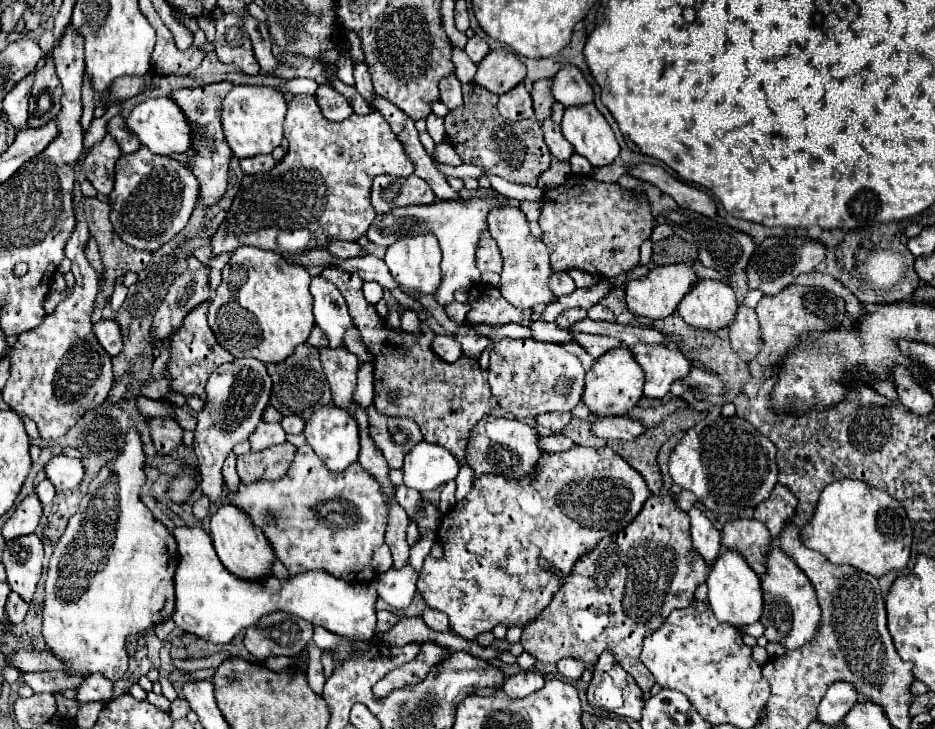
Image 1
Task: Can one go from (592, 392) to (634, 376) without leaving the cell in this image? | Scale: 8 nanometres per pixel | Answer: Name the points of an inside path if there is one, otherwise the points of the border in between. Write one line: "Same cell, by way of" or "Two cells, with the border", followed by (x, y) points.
Same cell, by way of (611, 381)

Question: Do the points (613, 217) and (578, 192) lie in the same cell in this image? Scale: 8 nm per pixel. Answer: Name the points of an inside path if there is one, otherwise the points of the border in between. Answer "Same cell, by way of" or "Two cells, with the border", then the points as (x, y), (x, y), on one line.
Same cell, by way of (613, 216)

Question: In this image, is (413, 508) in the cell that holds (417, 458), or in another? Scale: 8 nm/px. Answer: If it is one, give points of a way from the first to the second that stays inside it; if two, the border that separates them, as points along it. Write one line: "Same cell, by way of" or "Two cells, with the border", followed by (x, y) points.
Two cells, with the border (404, 484), (406, 485), (406, 487), (410, 489), (415, 489), (416, 491), (419, 491), (421, 494)

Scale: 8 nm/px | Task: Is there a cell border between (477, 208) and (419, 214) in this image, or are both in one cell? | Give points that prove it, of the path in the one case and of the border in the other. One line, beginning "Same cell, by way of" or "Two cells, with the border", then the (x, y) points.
Same cell, by way of (448, 213)

